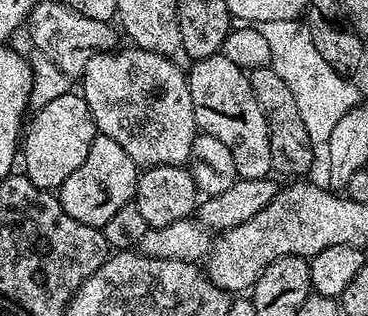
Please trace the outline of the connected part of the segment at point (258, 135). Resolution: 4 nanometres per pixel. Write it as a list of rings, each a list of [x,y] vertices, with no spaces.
[[[222,53],[207,59],[193,61],[188,66],[191,103],[195,111],[195,123],[200,132],[219,139],[235,158],[235,171],[240,179],[263,179],[273,173],[271,167],[271,139],[267,131],[267,119],[259,99],[251,91],[246,70],[241,69]]]

